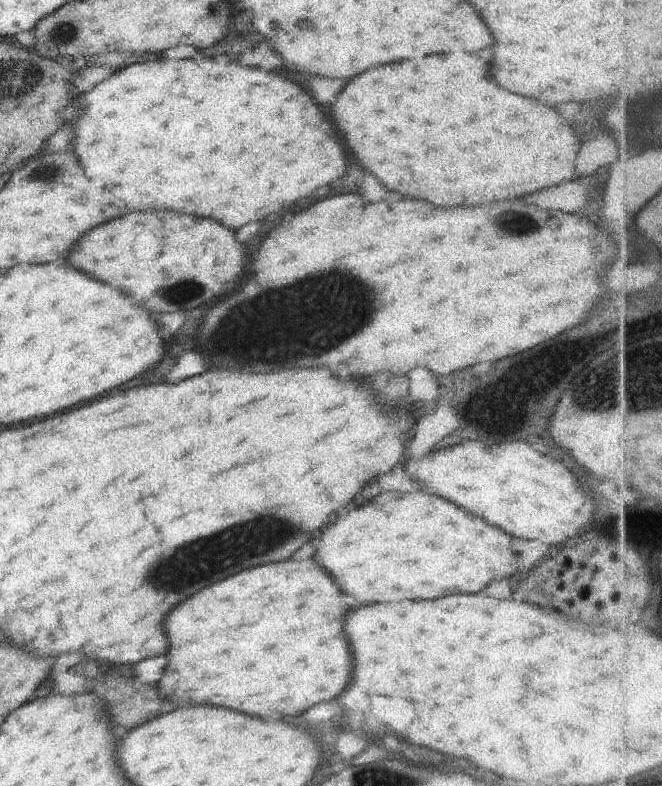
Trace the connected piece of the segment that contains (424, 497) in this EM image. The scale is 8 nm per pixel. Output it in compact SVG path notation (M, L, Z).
M378 494L360 508L350 508L336 522L328 524L318 538L312 554L316 562L332 576L343 593L358 602L400 602L400 600L436 600L448 594L480 593L491 580L509 580L518 570L517 556L511 549L512 537L472 518L448 500L430 494Z

